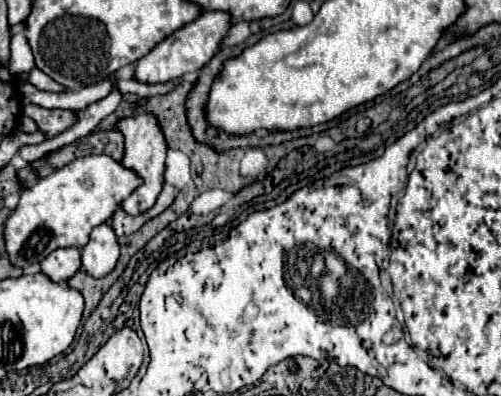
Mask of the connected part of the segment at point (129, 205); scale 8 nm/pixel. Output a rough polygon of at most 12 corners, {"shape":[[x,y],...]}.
{"shape":[[121,118],[121,164],[143,182],[121,202],[127,214],[149,210],[165,174],[167,142],[159,120]]}

